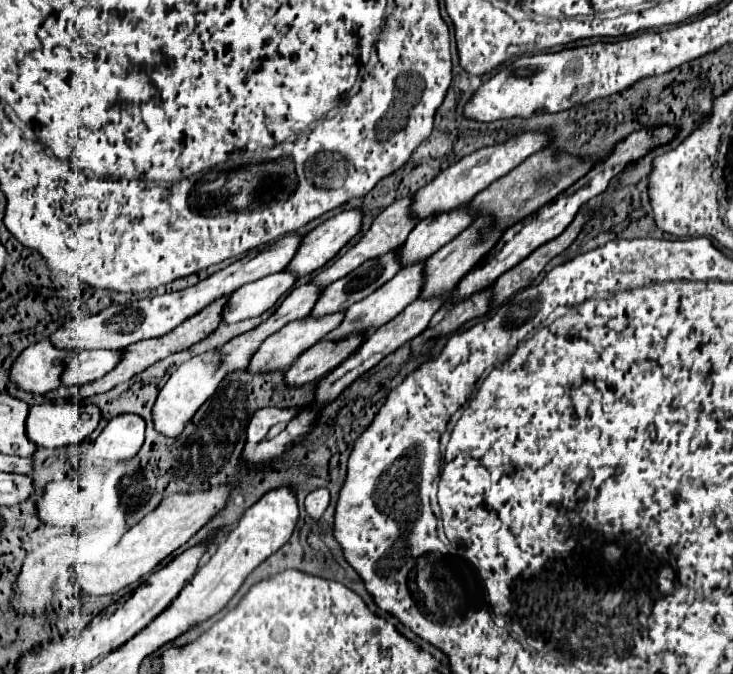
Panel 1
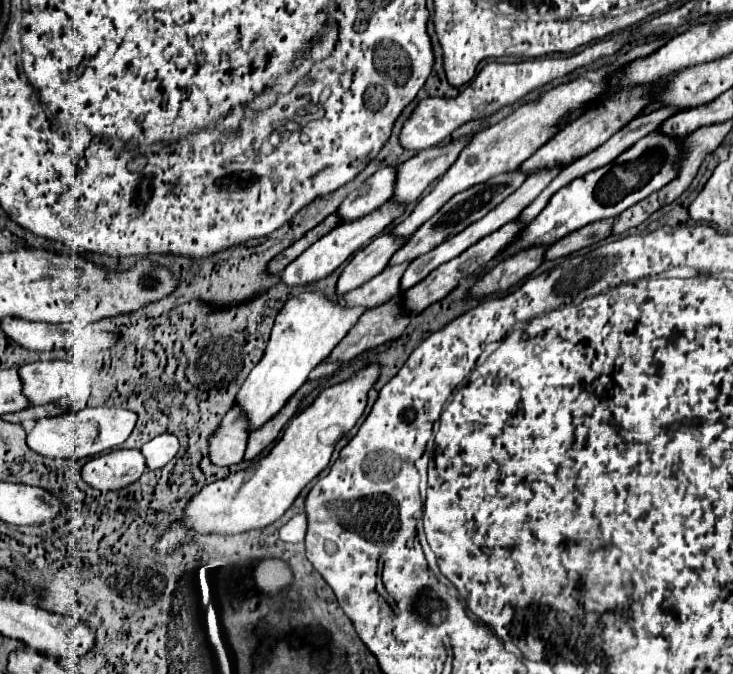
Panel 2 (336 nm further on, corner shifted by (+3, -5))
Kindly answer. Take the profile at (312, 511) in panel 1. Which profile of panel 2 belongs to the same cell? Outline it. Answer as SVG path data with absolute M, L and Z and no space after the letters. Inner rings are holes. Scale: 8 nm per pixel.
M296 514L288 524L280 528L280 540L282 542L304 542L306 536L306 514Z

